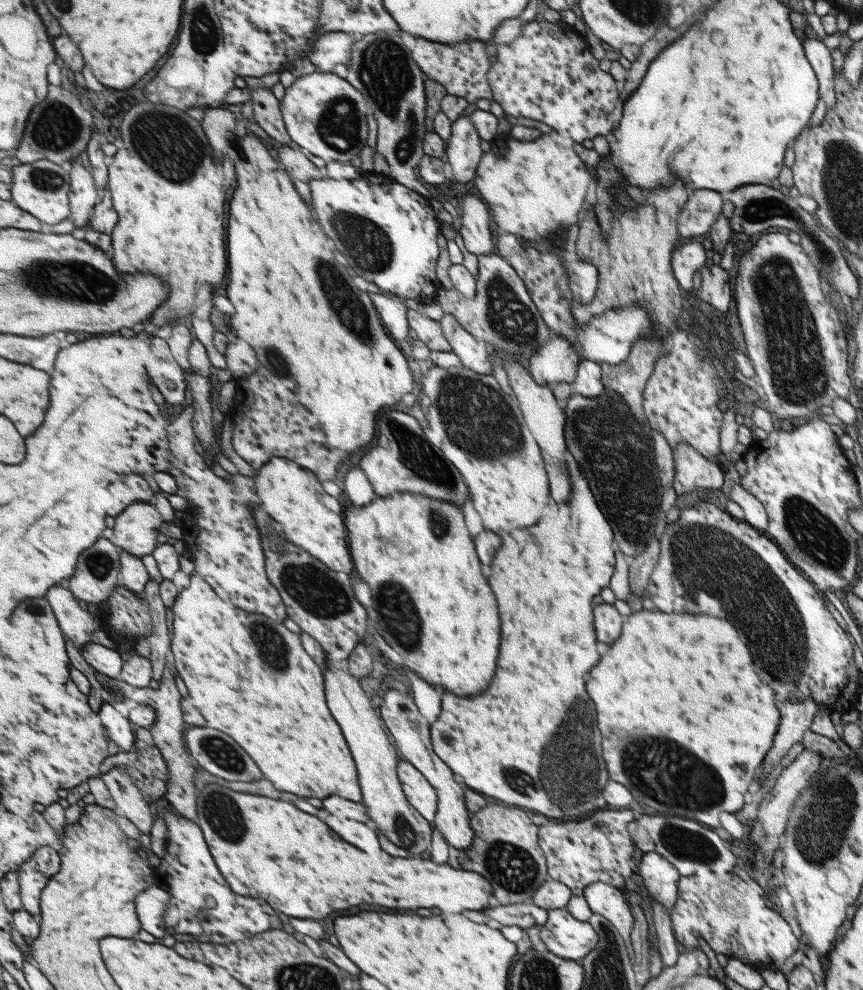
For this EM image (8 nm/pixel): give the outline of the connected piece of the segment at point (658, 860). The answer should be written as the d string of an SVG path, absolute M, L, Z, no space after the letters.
M657 852L642 853L638 872L643 876L650 899L657 900L664 908L670 910L678 896L680 871Z

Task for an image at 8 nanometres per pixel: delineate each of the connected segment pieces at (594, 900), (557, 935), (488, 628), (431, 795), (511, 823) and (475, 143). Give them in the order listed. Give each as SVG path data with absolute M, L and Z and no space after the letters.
M595 882L584 889L583 895L590 910L609 920L625 942L630 944L633 917L624 891L605 882Z
M556 908L547 913L547 921L539 926L541 945L568 960L579 961L592 954L599 938L589 921L578 921L566 908Z
M392 493L385 497L378 497L372 504L368 506L356 506L352 503L350 510L347 510L347 527L349 528L351 538L351 550L353 558L356 558L356 566L360 570L360 576L362 580L370 586L372 590L372 600L376 602L376 612L380 614L380 622L384 622L386 626L384 628L378 628L380 630L380 636L386 638L386 642L402 656L404 664L418 672L418 676L430 682L432 686L442 686L446 692L454 694L476 694L480 690L486 690L492 676L494 676L494 670L496 670L496 660L498 660L498 646L500 646L500 618L498 618L498 602L496 602L496 596L494 592L490 590L490 586L486 584L488 580L484 578L482 574L482 566L480 566L480 560L478 560L478 554L474 550L474 540L466 528L466 522L464 522L464 514L462 514L462 508L456 506L451 502L440 502L440 500L434 500L429 496L424 496L416 493Z
M401 760L397 766L404 794L408 802L428 821L435 822L437 794L426 777L408 761Z
M487 804L470 818L470 826L474 830L474 842L462 850L450 850L448 864L460 866L464 870L476 870L484 874L490 884L494 884L498 904L516 904L531 899L543 882L550 878L547 870L547 857L539 845L539 828L528 817L524 809L519 807L504 807L498 804Z
M469 116L460 117L452 125L451 138L446 142L445 162L449 178L454 182L470 182L478 172L483 158L482 141Z

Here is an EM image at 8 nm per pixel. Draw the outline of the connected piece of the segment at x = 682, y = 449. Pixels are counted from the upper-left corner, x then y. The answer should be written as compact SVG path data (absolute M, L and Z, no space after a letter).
M681 442L673 448L675 464L673 488L677 495L686 494L697 488L721 489L724 486L725 469L706 456L700 454L692 445Z

